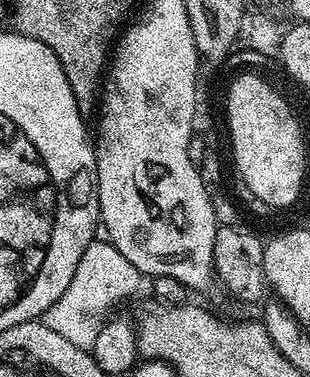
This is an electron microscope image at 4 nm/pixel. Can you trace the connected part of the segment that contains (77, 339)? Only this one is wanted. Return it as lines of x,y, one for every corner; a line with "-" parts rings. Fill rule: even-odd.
96,238
86,248
75,269
70,287
44,312
40,321
43,326
53,329
75,347
91,351
95,337
103,326
104,315
116,302
136,293
142,286
144,275
122,255
111,242

